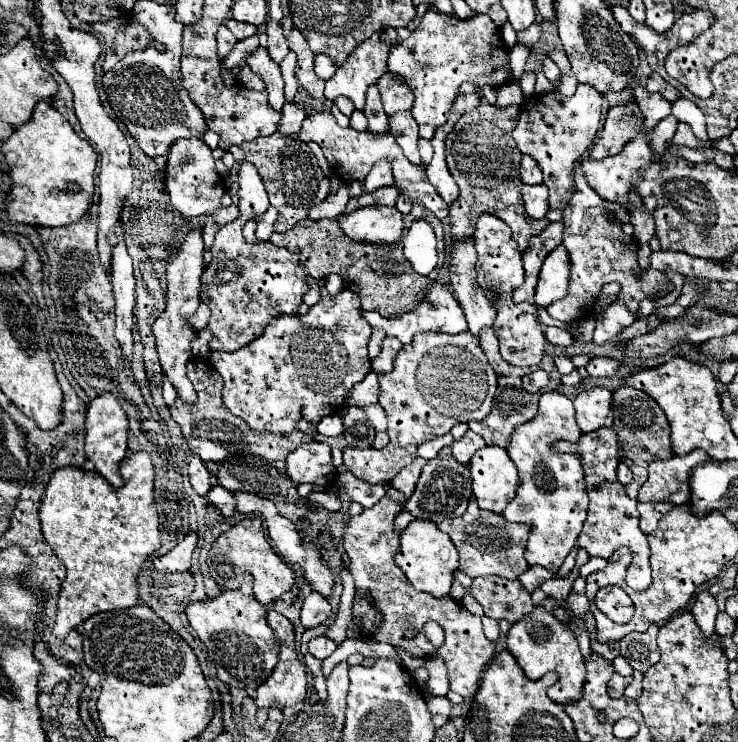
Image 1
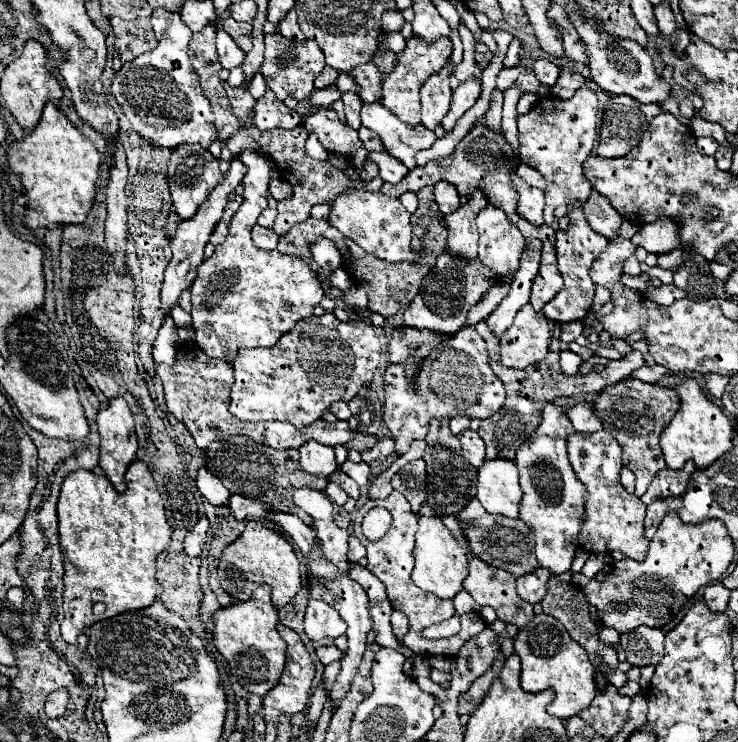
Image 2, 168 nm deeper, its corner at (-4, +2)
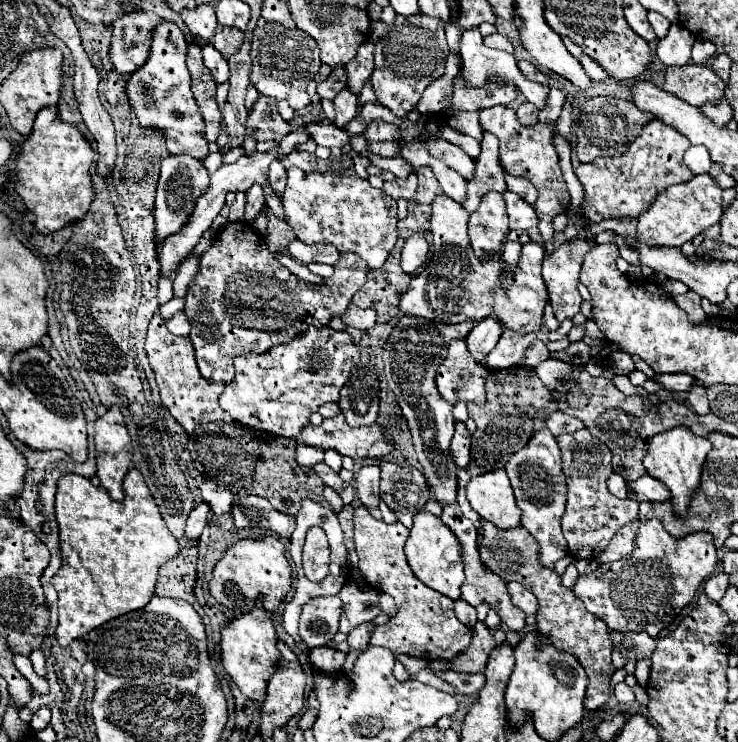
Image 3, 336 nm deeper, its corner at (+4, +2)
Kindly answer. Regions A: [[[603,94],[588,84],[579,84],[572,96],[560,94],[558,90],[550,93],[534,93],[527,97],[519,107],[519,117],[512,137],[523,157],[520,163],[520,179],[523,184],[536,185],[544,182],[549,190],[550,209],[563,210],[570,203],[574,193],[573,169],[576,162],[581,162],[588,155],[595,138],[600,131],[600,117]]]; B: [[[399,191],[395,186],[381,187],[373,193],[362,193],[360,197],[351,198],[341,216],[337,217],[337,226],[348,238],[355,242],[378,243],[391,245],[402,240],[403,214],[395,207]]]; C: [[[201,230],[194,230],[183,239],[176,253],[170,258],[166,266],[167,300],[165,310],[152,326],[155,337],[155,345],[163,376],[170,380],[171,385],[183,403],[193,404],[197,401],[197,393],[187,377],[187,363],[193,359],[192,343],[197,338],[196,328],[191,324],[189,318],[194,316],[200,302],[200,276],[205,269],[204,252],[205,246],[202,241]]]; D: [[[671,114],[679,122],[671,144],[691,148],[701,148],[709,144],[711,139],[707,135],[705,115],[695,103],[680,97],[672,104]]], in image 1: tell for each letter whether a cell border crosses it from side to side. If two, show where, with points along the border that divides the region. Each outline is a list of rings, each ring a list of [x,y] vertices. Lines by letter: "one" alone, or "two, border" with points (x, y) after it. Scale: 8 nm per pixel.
A: two, border (523, 154), (528, 154), (539, 166), (543, 181)
B: two, border (394, 206), (366, 205), (341, 216)
C: one
D: two, border (679, 122), (684, 121), (702, 145)

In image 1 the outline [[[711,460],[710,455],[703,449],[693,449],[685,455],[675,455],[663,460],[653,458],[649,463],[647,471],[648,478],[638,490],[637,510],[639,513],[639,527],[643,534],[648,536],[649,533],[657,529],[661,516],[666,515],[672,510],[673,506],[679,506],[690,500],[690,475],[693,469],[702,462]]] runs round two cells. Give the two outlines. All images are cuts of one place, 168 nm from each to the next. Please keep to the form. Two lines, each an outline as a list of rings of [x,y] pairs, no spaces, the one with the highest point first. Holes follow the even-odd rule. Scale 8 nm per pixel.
[[[693,449],[685,455],[675,455],[663,460],[653,458],[647,471],[648,478],[638,490],[637,500],[642,502],[670,502],[679,506],[690,500],[690,475],[702,462],[711,460],[703,449]]]
[[[637,500],[637,510],[639,513],[639,527],[643,534],[648,536],[649,533],[657,529],[661,516],[666,515],[672,510],[670,502],[648,503]]]

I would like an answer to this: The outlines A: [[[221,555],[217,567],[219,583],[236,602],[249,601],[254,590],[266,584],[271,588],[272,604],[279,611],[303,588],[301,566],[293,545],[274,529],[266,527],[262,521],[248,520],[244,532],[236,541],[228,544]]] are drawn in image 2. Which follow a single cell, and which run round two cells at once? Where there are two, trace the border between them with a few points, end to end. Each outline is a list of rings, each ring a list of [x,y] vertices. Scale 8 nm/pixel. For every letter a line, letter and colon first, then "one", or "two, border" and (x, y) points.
A: one

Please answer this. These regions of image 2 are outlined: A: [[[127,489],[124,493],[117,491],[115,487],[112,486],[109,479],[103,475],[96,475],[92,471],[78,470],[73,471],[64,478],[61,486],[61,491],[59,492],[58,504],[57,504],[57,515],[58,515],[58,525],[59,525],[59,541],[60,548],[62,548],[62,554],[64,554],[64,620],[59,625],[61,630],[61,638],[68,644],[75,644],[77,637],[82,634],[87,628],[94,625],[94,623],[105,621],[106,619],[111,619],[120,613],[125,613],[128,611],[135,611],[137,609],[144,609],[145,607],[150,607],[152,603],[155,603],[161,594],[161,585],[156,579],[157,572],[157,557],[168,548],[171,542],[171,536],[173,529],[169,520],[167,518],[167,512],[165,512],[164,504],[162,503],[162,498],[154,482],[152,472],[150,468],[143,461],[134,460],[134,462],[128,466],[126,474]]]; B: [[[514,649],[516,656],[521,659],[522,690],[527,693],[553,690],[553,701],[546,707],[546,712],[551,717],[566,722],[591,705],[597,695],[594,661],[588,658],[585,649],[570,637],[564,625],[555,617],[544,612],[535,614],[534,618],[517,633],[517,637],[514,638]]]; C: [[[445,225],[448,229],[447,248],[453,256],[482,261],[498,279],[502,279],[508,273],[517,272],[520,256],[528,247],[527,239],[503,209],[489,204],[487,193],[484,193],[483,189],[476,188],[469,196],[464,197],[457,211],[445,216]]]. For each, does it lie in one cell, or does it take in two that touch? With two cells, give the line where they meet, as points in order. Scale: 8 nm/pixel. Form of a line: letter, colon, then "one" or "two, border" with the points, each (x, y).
A: one
B: one
C: two, border (488, 203), (476, 215), (475, 219), (478, 232), (478, 259)

